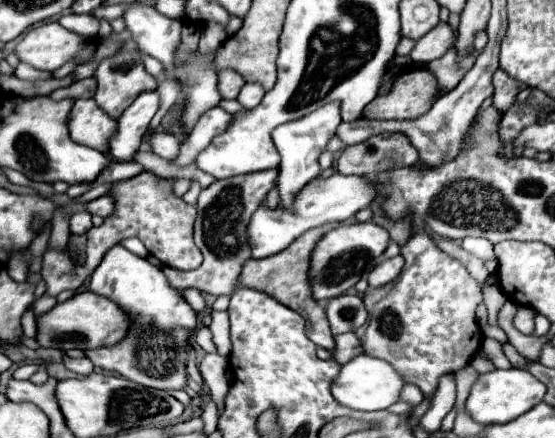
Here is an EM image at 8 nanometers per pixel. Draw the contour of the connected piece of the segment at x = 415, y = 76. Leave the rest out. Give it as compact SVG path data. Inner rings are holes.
M420 65L402 67L388 95L378 95L362 117L366 119L414 119L426 113L438 95L436 77Z

